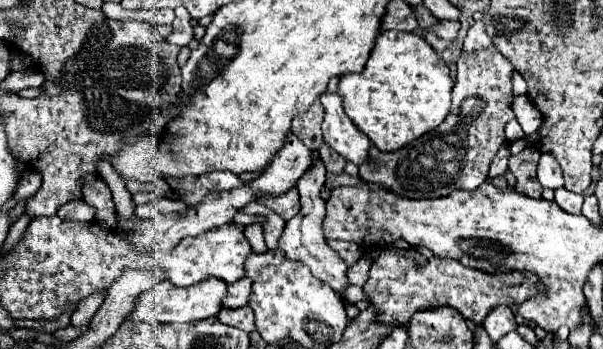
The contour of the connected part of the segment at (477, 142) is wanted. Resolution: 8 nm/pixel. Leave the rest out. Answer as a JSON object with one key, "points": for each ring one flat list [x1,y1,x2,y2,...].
{"points":[[494,45,474,53,462,51,448,117,436,129,398,151,382,153,372,147,368,151,368,163,358,167,360,179,380,183,382,187,410,199,436,199,446,197,456,189,472,191,480,187,488,179,492,157,506,141,504,127,514,119,512,73,514,67]]}

